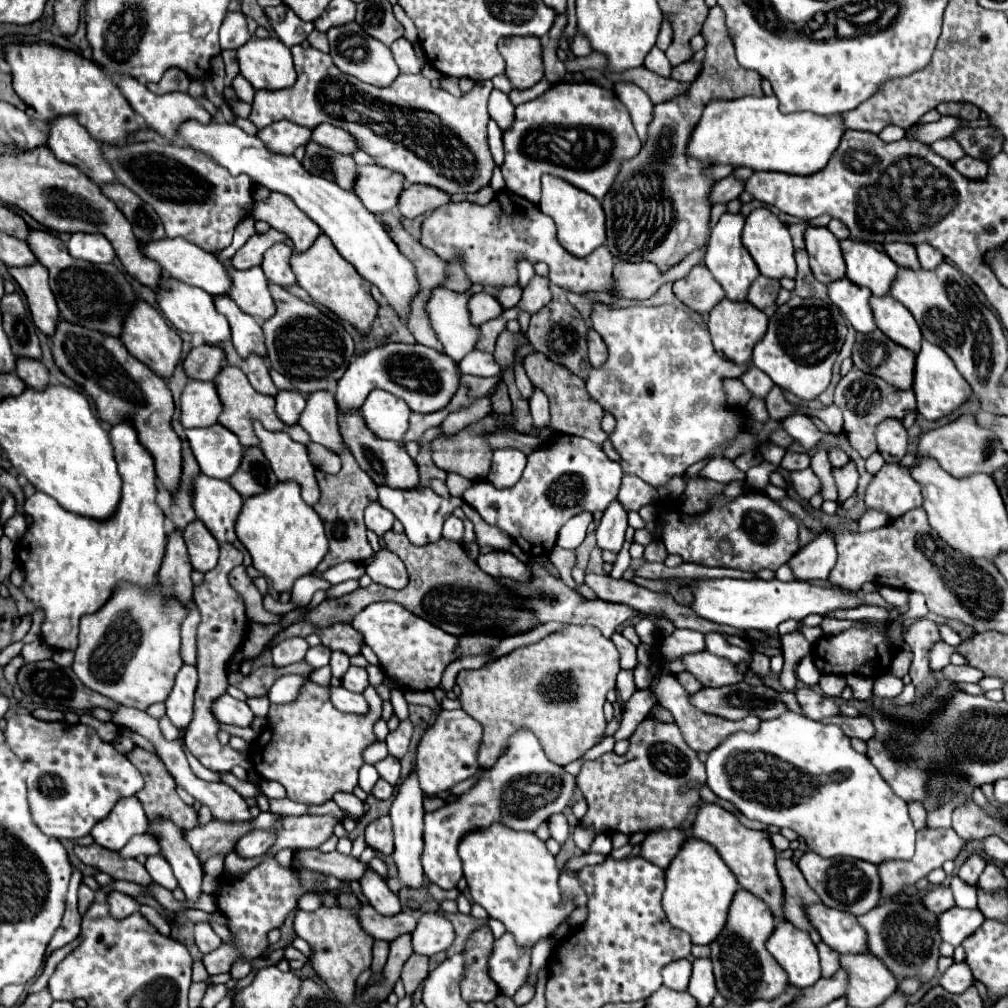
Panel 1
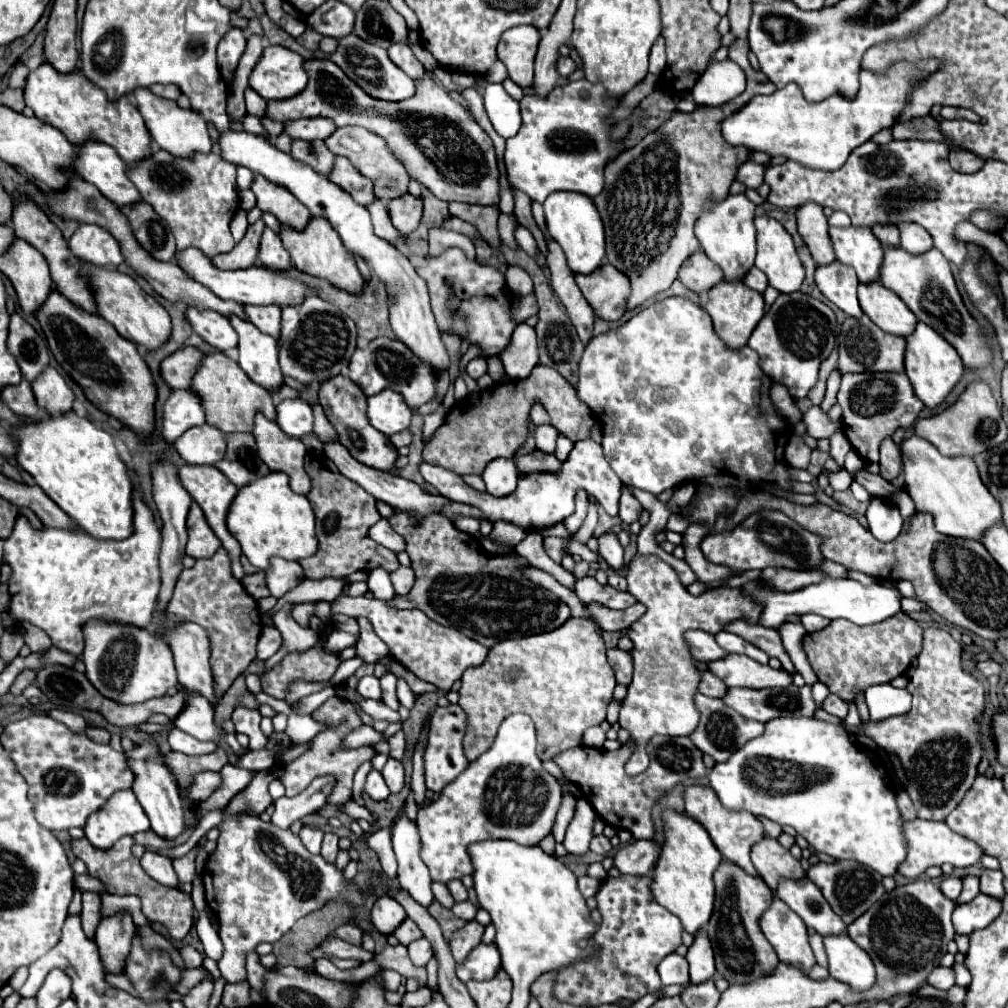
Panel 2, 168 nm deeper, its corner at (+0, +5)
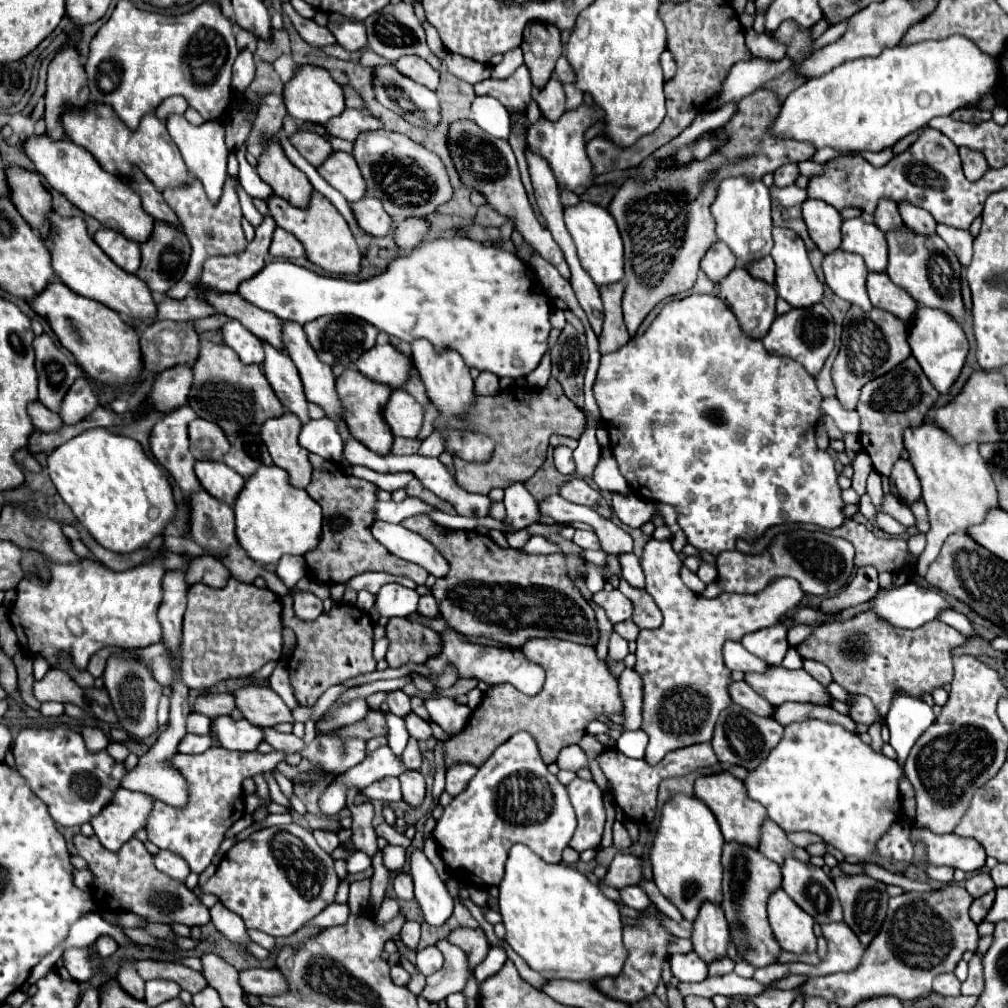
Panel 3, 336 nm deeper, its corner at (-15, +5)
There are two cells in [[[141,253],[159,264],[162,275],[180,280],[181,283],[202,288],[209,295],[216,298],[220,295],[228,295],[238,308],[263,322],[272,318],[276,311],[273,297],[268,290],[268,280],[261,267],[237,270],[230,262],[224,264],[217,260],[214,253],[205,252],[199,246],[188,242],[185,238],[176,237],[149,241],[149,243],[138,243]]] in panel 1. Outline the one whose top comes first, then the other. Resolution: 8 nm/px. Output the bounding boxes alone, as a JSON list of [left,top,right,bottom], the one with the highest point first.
[[138,237,232,298],[225,262,276,322]]

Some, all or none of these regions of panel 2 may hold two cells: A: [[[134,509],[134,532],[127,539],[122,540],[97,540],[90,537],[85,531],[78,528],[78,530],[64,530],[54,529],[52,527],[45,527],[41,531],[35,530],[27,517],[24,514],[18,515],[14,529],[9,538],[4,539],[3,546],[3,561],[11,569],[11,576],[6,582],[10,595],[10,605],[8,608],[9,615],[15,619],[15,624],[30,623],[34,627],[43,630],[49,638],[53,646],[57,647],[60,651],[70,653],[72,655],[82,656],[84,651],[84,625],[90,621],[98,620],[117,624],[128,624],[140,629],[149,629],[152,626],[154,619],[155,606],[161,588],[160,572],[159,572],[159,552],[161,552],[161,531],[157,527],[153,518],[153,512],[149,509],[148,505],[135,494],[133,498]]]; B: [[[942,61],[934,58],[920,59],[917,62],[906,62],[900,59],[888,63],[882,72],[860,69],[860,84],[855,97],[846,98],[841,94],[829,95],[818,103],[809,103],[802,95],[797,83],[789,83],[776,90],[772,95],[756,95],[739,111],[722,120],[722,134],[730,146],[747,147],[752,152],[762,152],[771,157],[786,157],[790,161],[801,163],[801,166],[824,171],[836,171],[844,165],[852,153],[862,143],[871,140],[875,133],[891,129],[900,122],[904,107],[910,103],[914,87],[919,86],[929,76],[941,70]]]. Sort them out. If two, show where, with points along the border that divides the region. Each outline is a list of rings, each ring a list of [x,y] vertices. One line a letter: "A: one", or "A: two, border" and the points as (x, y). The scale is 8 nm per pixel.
A: one
B: one

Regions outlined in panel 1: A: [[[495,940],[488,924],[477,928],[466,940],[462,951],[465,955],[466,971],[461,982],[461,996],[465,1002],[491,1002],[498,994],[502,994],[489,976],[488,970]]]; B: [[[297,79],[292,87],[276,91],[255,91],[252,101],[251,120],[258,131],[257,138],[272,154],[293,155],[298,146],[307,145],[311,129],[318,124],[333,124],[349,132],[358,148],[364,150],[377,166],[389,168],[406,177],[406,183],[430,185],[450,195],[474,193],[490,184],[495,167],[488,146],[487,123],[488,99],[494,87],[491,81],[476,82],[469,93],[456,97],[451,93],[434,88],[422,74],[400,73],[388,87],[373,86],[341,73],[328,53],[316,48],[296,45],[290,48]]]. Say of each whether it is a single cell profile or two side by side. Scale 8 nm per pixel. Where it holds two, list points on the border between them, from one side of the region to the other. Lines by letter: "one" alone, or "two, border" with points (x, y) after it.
A: one
B: two, border (310, 129), (289, 120), (279, 119), (258, 130)

